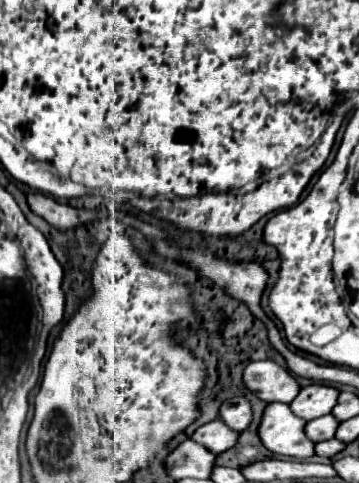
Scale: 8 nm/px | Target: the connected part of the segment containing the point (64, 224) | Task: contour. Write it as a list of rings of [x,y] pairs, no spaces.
[[[26,194],[26,200],[34,214],[44,218],[48,224],[56,226],[58,230],[70,230],[80,224],[78,210],[68,204],[60,204],[44,194]]]

